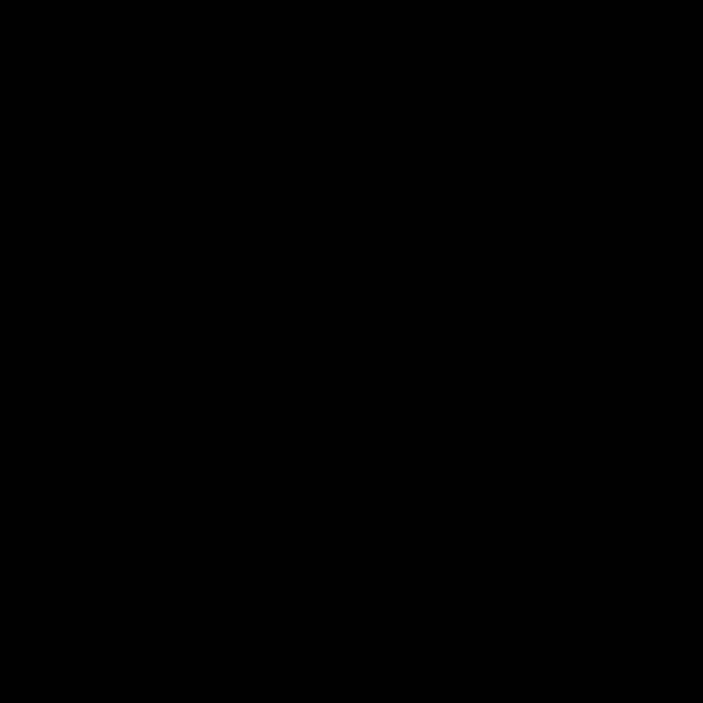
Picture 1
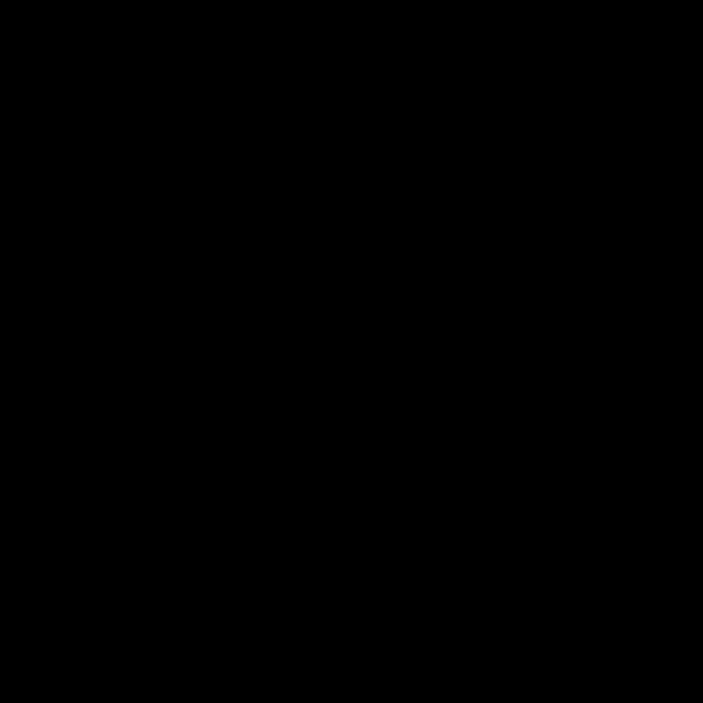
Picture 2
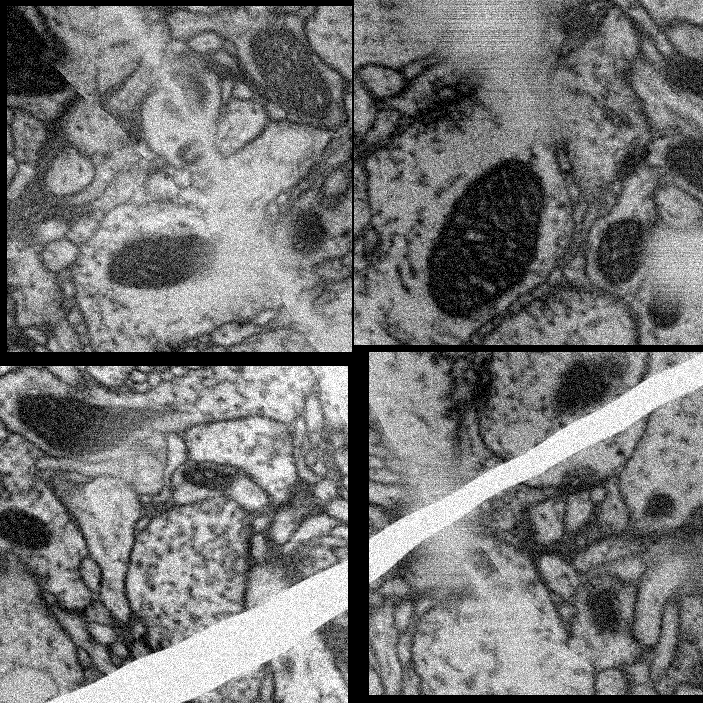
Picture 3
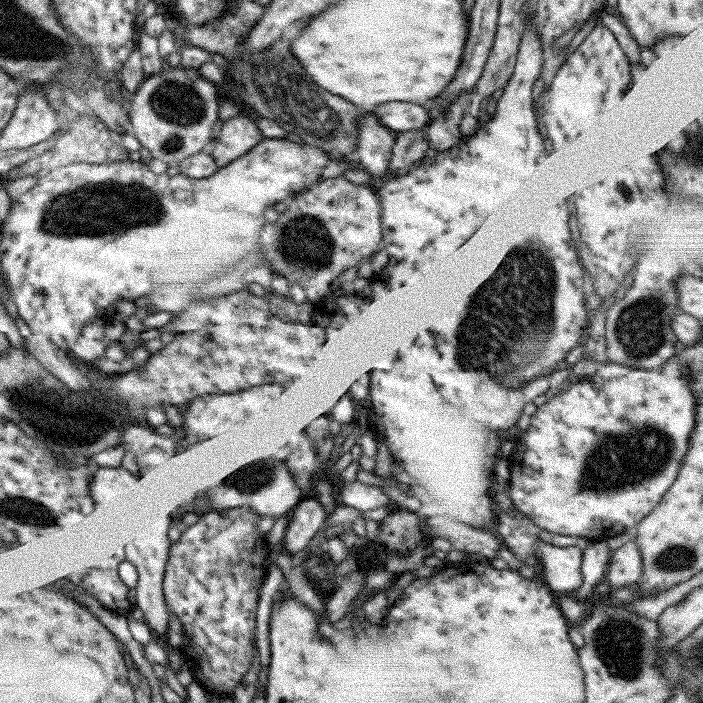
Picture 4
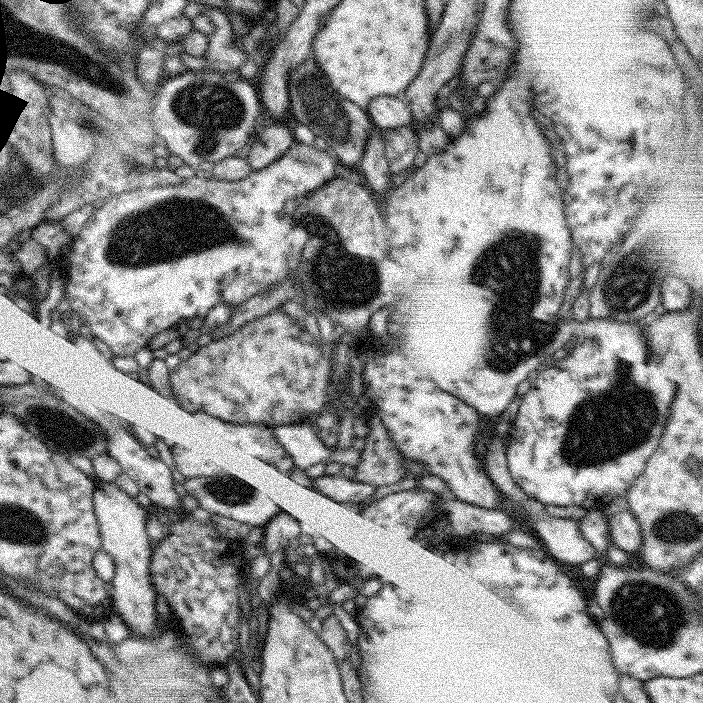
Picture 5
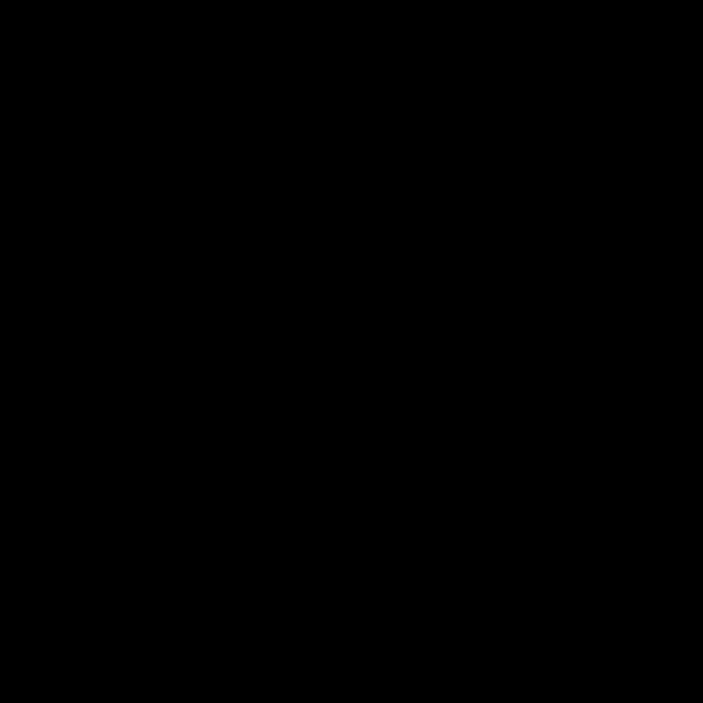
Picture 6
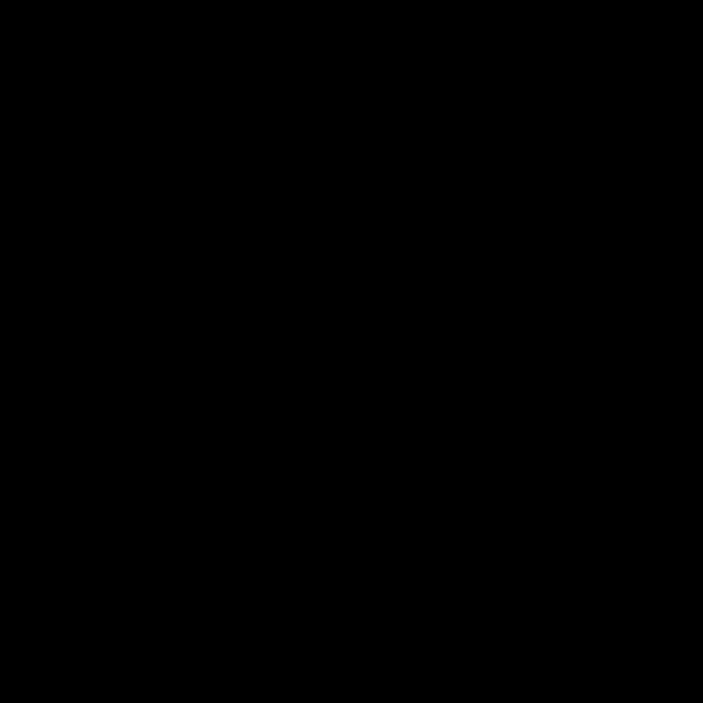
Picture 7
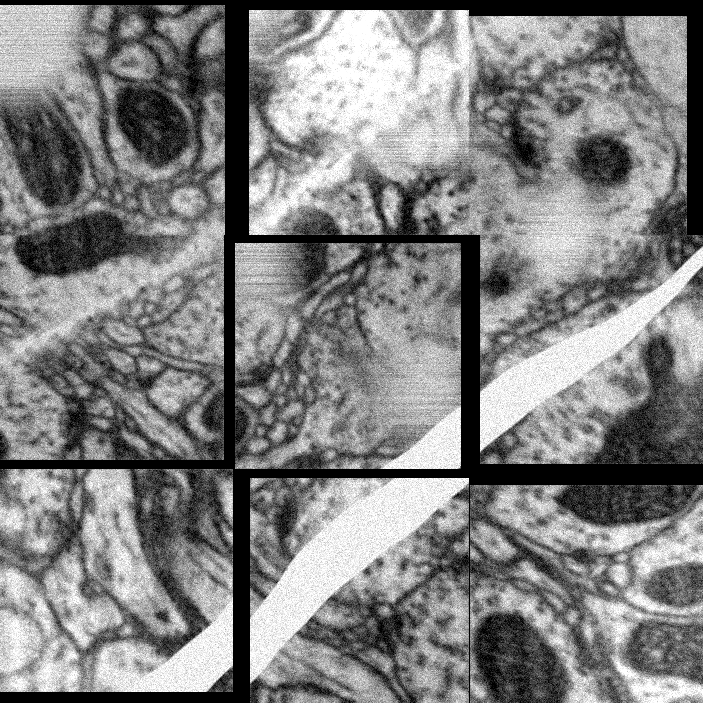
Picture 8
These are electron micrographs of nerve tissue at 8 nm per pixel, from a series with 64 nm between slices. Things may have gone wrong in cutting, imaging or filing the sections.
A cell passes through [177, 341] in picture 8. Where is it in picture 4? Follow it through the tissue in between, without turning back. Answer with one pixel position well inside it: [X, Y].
[268, 341]

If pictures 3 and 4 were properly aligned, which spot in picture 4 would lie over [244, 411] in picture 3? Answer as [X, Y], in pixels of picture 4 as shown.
[256, 375]

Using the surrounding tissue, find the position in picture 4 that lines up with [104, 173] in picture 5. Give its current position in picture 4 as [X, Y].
[51, 149]

